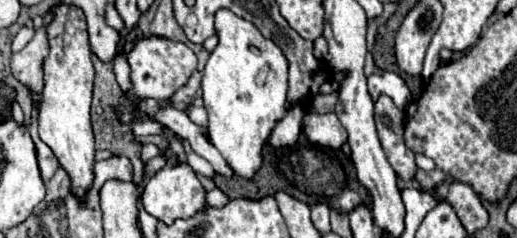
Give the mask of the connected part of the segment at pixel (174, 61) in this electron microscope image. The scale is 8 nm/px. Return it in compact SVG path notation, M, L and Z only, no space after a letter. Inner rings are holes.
M148 36L148 38L140 38L134 42L134 48L128 52L128 64L130 64L132 88L124 94L126 104L118 106L122 124L132 124L132 122L142 120L142 114L136 106L136 100L140 98L154 98L164 108L172 106L170 100L174 92L180 90L188 82L190 74L196 70L196 54L182 42L172 42L162 36Z

